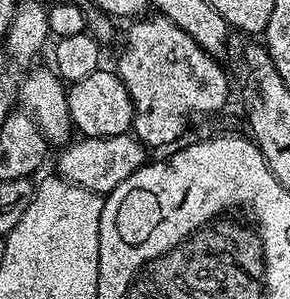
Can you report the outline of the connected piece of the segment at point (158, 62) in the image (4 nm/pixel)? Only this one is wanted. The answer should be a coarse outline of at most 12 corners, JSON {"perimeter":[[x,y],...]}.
{"perimeter":[[141,16],[117,58],[132,133],[172,147],[229,98],[214,55]]}

